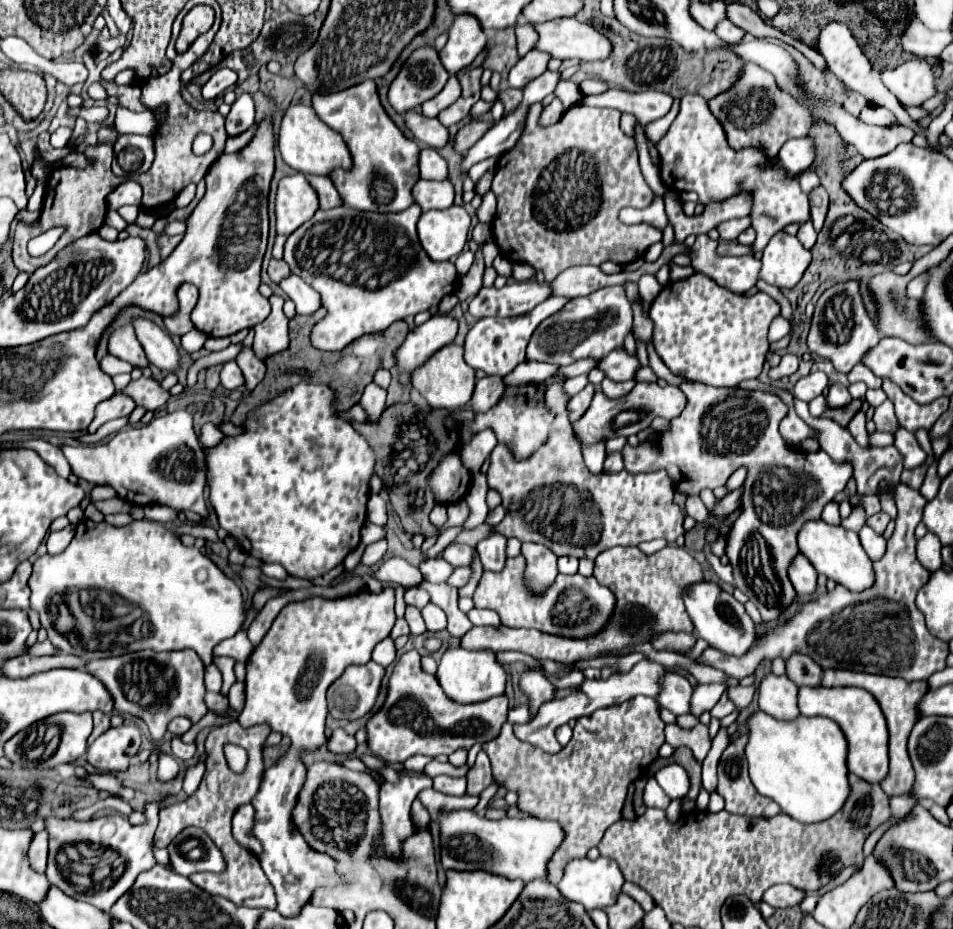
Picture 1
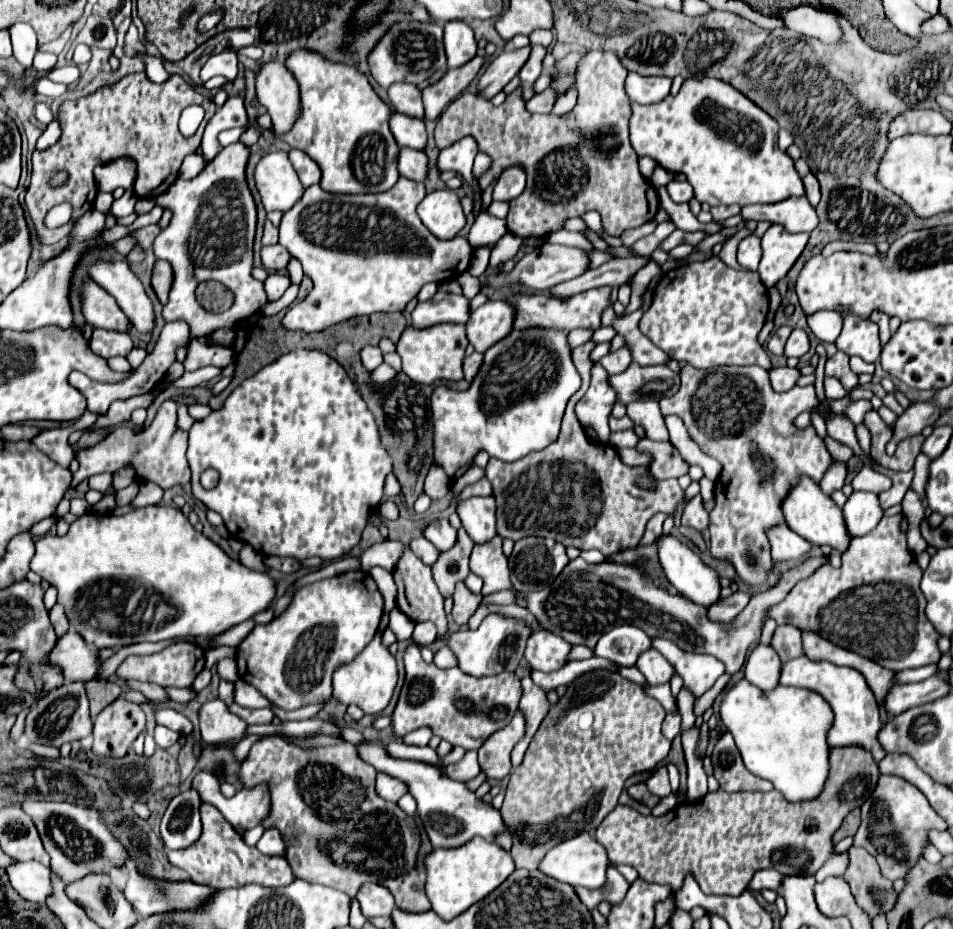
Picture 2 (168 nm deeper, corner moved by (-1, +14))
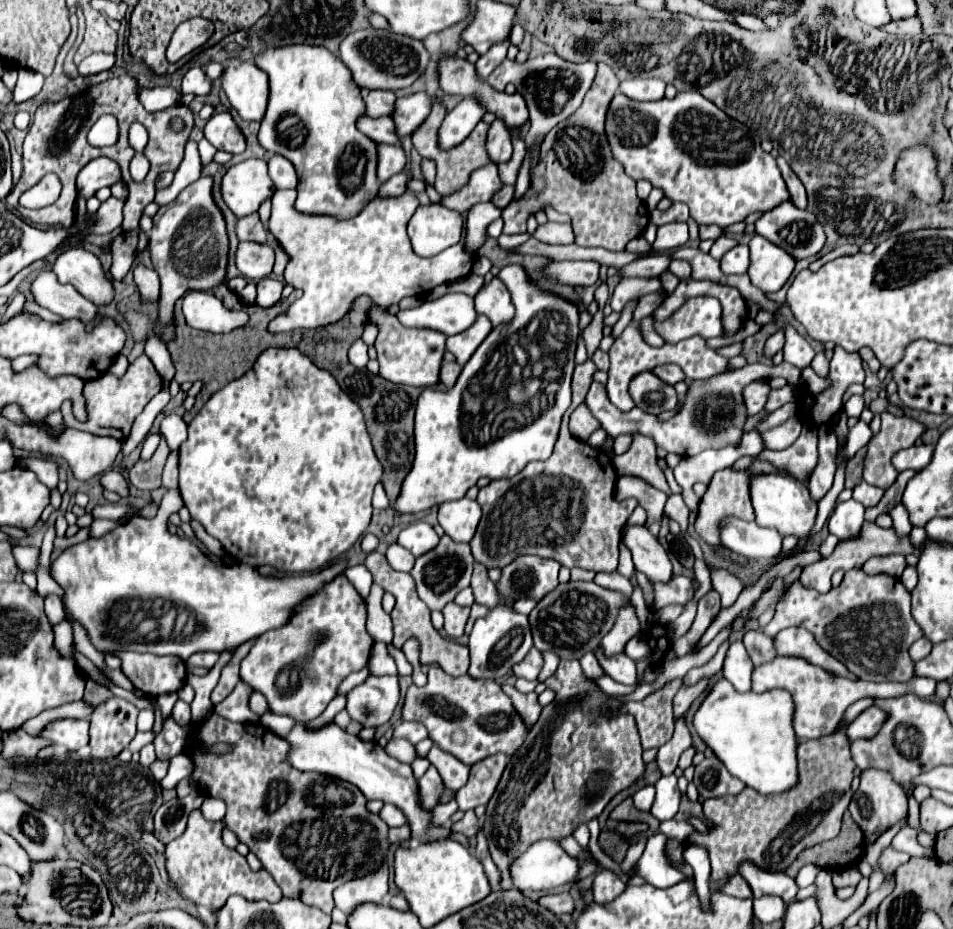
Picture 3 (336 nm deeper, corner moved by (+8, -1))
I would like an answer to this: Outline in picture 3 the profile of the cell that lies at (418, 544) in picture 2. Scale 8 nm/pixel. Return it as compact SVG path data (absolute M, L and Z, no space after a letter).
M392 543L386 551L386 559L390 563L392 569L396 571L410 571L412 569L412 563L414 563L414 557L412 553L408 553L404 547L400 547L398 543Z

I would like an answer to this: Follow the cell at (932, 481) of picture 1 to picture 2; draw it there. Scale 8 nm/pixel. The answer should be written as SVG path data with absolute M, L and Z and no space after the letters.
M921 454L921 456L915 460L915 468L913 468L915 476L913 476L911 488L913 488L921 498L925 498L925 486L927 486L927 482L929 482L929 464L931 464L931 458L925 456L925 454Z

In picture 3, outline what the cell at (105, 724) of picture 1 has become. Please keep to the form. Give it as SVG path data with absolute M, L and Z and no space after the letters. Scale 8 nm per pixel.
M92 679L86 681L86 693L84 693L84 699L86 699L86 701L90 701L92 705L100 705L100 703L104 703L104 701L110 699L110 697L112 697L112 693L110 693L106 687L94 683Z

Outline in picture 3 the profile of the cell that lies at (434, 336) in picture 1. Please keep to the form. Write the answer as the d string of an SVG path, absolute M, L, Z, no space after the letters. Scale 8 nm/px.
M448 293L434 301L424 301L416 309L398 311L396 317L406 327L428 327L446 337L466 331L476 321L474 299L464 293Z

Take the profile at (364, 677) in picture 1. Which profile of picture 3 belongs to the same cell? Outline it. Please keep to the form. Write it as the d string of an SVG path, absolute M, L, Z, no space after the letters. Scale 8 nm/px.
M370 675L362 685L348 693L348 713L364 727L380 727L386 723L400 701L398 677Z

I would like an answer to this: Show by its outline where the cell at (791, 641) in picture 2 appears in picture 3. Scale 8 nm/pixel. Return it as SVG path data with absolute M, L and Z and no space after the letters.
M760 629L744 631L742 643L744 643L744 647L746 647L746 651L748 651L754 665L766 663L768 659L776 657L776 649L772 647L772 637L764 635Z

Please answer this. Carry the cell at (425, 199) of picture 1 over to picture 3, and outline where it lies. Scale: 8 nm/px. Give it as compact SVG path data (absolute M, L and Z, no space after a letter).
M376 143L376 151L378 151L378 165L376 165L378 183L384 183L386 179L390 179L392 175L396 175L404 169L406 155L404 155L402 147Z

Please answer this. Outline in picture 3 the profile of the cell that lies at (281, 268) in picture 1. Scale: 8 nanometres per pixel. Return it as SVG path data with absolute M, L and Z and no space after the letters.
M258 213L240 217L236 221L236 235L240 241L254 241L254 243L266 243L268 239L268 231L262 225Z

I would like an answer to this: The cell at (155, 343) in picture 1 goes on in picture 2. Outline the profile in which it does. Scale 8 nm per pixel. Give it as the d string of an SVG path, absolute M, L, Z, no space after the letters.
M95 262L91 268L91 278L103 286L127 314L131 324L141 334L153 334L155 312L147 298L141 282L129 270L125 262Z

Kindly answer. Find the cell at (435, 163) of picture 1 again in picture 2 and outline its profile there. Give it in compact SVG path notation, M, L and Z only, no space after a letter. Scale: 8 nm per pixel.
M395 112L391 116L391 132L401 148L413 148L413 150L425 150L427 146L427 132L423 120L413 120L409 116L401 116Z

